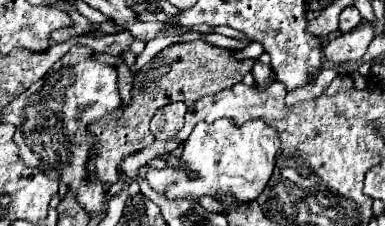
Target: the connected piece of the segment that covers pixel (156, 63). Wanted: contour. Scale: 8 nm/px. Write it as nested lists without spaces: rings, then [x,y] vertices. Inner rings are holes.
[[[206,40],[174,44],[158,52],[138,72],[138,76],[134,76],[130,102],[114,108],[112,112],[104,114],[100,120],[88,126],[88,132],[96,136],[96,142],[94,142],[96,156],[92,158],[92,162],[88,162],[88,174],[92,174],[106,188],[116,184],[120,180],[118,164],[122,162],[122,158],[154,142],[154,136],[148,124],[158,108],[172,104],[172,102],[184,102],[186,106],[192,106],[198,98],[212,96],[220,90],[232,88],[244,78],[244,74],[252,70],[252,64],[254,60],[236,60],[230,50],[212,46]]]

